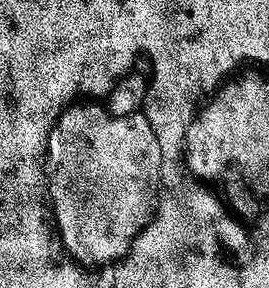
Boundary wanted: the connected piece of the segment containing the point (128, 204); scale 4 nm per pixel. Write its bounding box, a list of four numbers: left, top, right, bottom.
[45,101,167,269]

